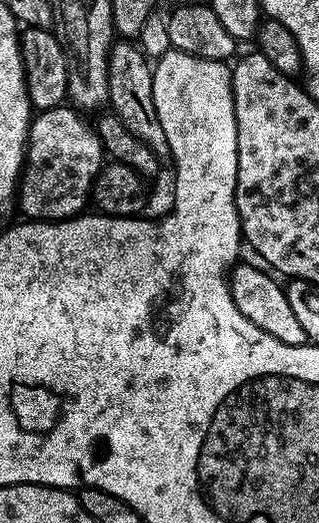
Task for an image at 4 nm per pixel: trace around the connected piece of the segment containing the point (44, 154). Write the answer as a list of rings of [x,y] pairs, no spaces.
[[[71,106],[44,108],[34,113],[27,135],[27,155],[23,157],[23,175],[17,189],[17,208],[20,213],[24,212],[27,220],[70,220],[89,204],[94,182],[105,167],[105,153],[96,129],[90,123],[87,125],[83,116],[86,115]]]

